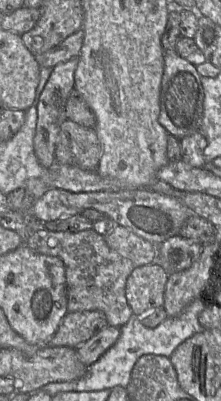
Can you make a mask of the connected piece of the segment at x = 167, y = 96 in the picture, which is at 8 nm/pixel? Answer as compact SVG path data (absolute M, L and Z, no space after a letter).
M166 51L160 93L160 124L178 139L201 133L203 111L204 90L196 66L179 56L176 51Z

